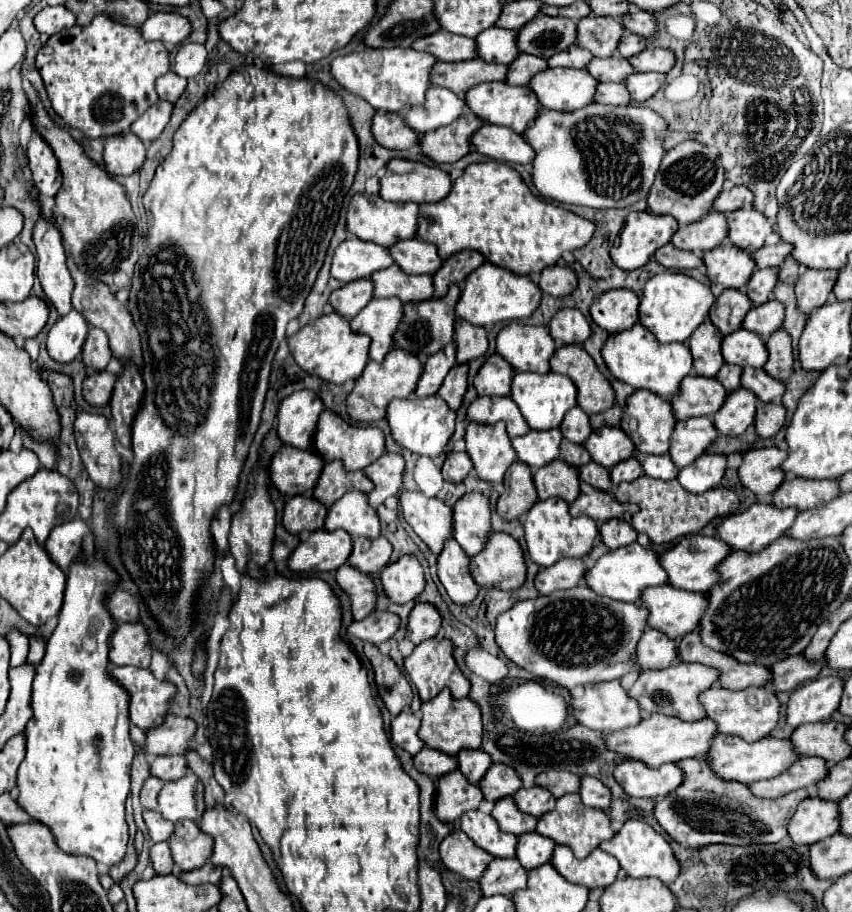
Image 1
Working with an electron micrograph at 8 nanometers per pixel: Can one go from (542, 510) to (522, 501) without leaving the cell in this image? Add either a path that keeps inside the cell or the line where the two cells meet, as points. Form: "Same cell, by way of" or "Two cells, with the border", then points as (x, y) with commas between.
Two cells, with the border (521, 520), (524, 518), (524, 516), (526, 516), (526, 514), (531, 510), (531, 507), (533, 507), (533, 505), (538, 500)

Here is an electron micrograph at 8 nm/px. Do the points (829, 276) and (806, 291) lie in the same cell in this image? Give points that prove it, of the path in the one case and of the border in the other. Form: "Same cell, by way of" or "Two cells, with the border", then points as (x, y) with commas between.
Same cell, by way of (820, 285)

